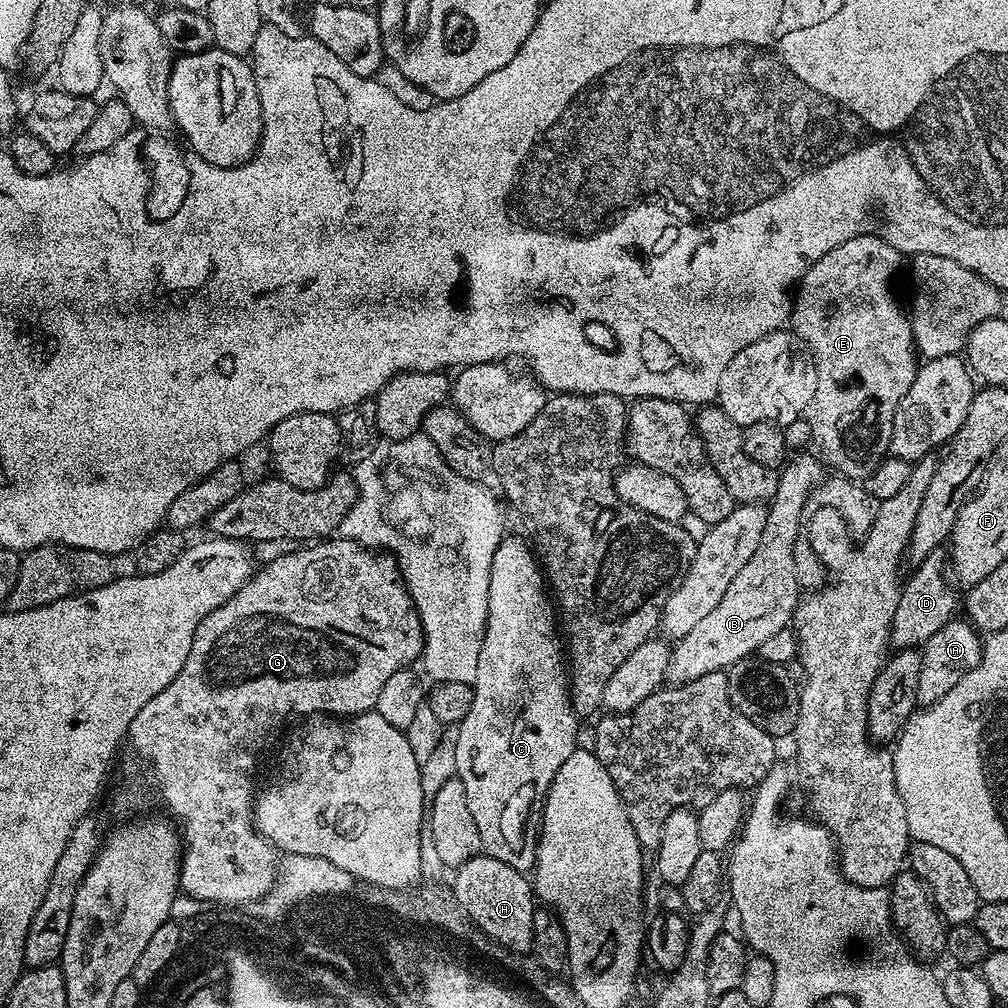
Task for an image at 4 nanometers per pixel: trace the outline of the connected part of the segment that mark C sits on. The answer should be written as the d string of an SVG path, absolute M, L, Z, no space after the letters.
M505 535L498 550L494 550L488 625L478 658L478 674L472 685L470 710L455 729L456 745L451 745L450 751L456 764L455 779L466 786L466 806L470 806L470 814L474 814L483 855L498 858L498 862L506 862L506 866L528 874L536 866L536 841L540 839L544 800L558 770L562 770L562 762L578 748L578 717L572 710L570 676L566 671L554 604L546 591L546 577L527 539L517 536Z

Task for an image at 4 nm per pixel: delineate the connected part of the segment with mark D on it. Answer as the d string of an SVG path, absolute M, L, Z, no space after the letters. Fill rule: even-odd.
M938 547L924 561L911 569L912 577L903 581L898 598L898 610L894 610L892 629L888 635L888 643L893 649L919 649L948 620L953 619L955 608L958 608L957 589L946 571L946 552ZM945 572L945 573L944 573ZM949 580L949 581L948 581ZM953 588L953 589L952 589Z

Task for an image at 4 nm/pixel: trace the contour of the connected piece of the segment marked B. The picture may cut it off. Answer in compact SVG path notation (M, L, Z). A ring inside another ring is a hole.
M809 452L793 455L779 469L778 490L767 505L766 526L762 526L758 550L754 550L750 562L738 570L738 578L730 582L726 594L722 594L722 602L718 602L718 606L714 606L714 610L710 610L710 614L690 630L690 634L675 641L668 659L666 680L669 685L685 684L694 678L702 678L702 674L725 671L734 662L759 653L766 638L774 638L778 630L791 625L792 613L802 592L794 574L792 547L802 534L802 517L809 505L812 489L822 479L821 461Z

